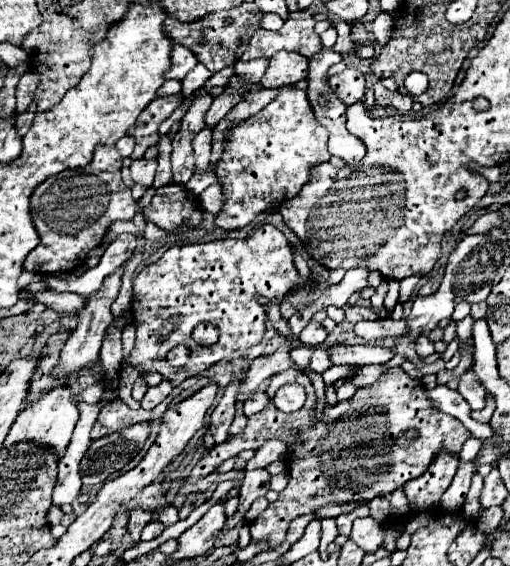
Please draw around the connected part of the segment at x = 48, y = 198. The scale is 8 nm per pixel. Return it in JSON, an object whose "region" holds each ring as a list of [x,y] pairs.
{"region":[[[98,145],[92,161],[84,169],[76,169],[70,177],[48,177],[30,197],[30,215],[38,231],[40,243],[26,257],[26,271],[50,275],[68,273],[80,267],[88,253],[98,247],[116,219],[132,219],[136,201],[120,177],[122,157],[114,145]]]}

